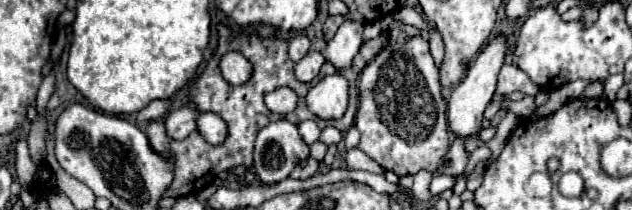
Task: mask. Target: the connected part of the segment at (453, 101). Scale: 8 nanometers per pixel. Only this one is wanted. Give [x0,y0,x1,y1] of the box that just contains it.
[448,34,508,138]

